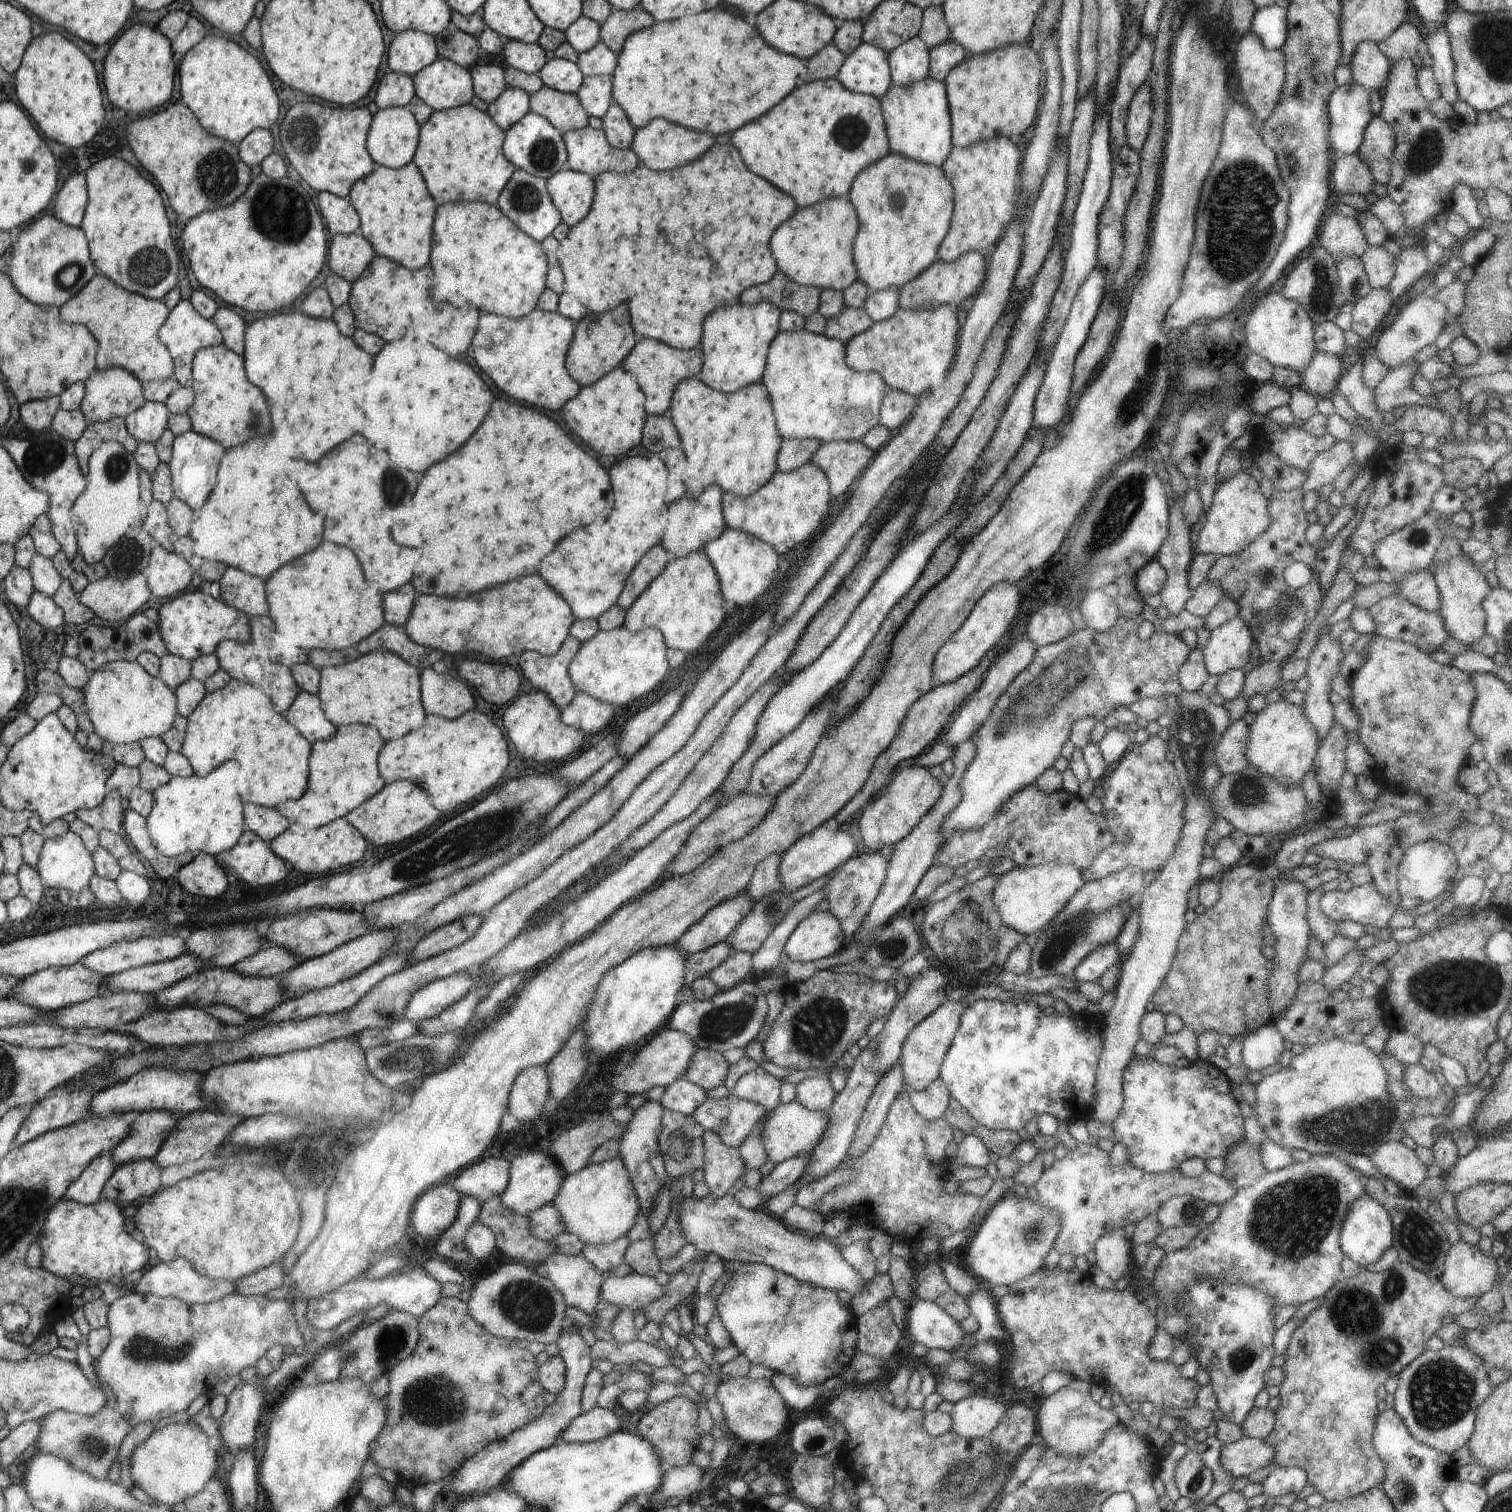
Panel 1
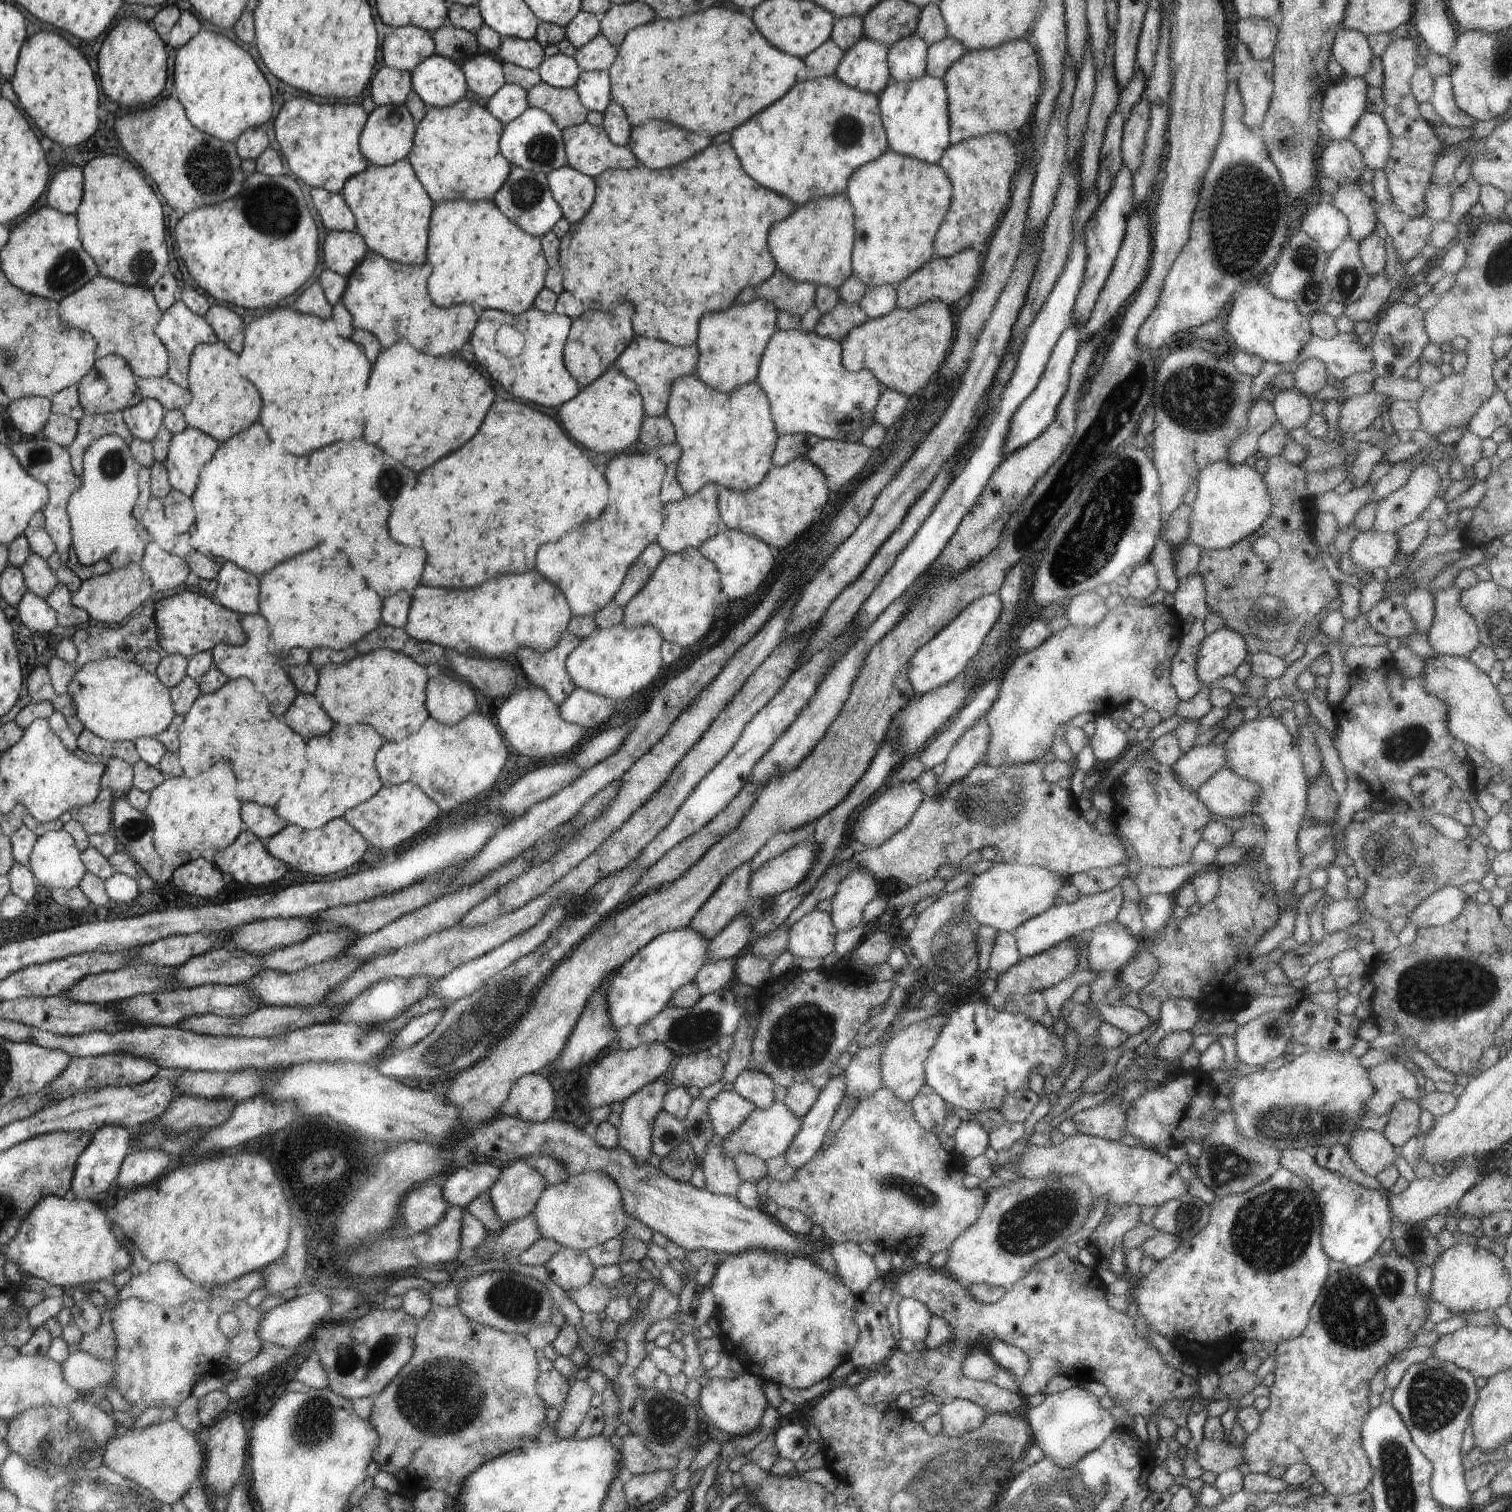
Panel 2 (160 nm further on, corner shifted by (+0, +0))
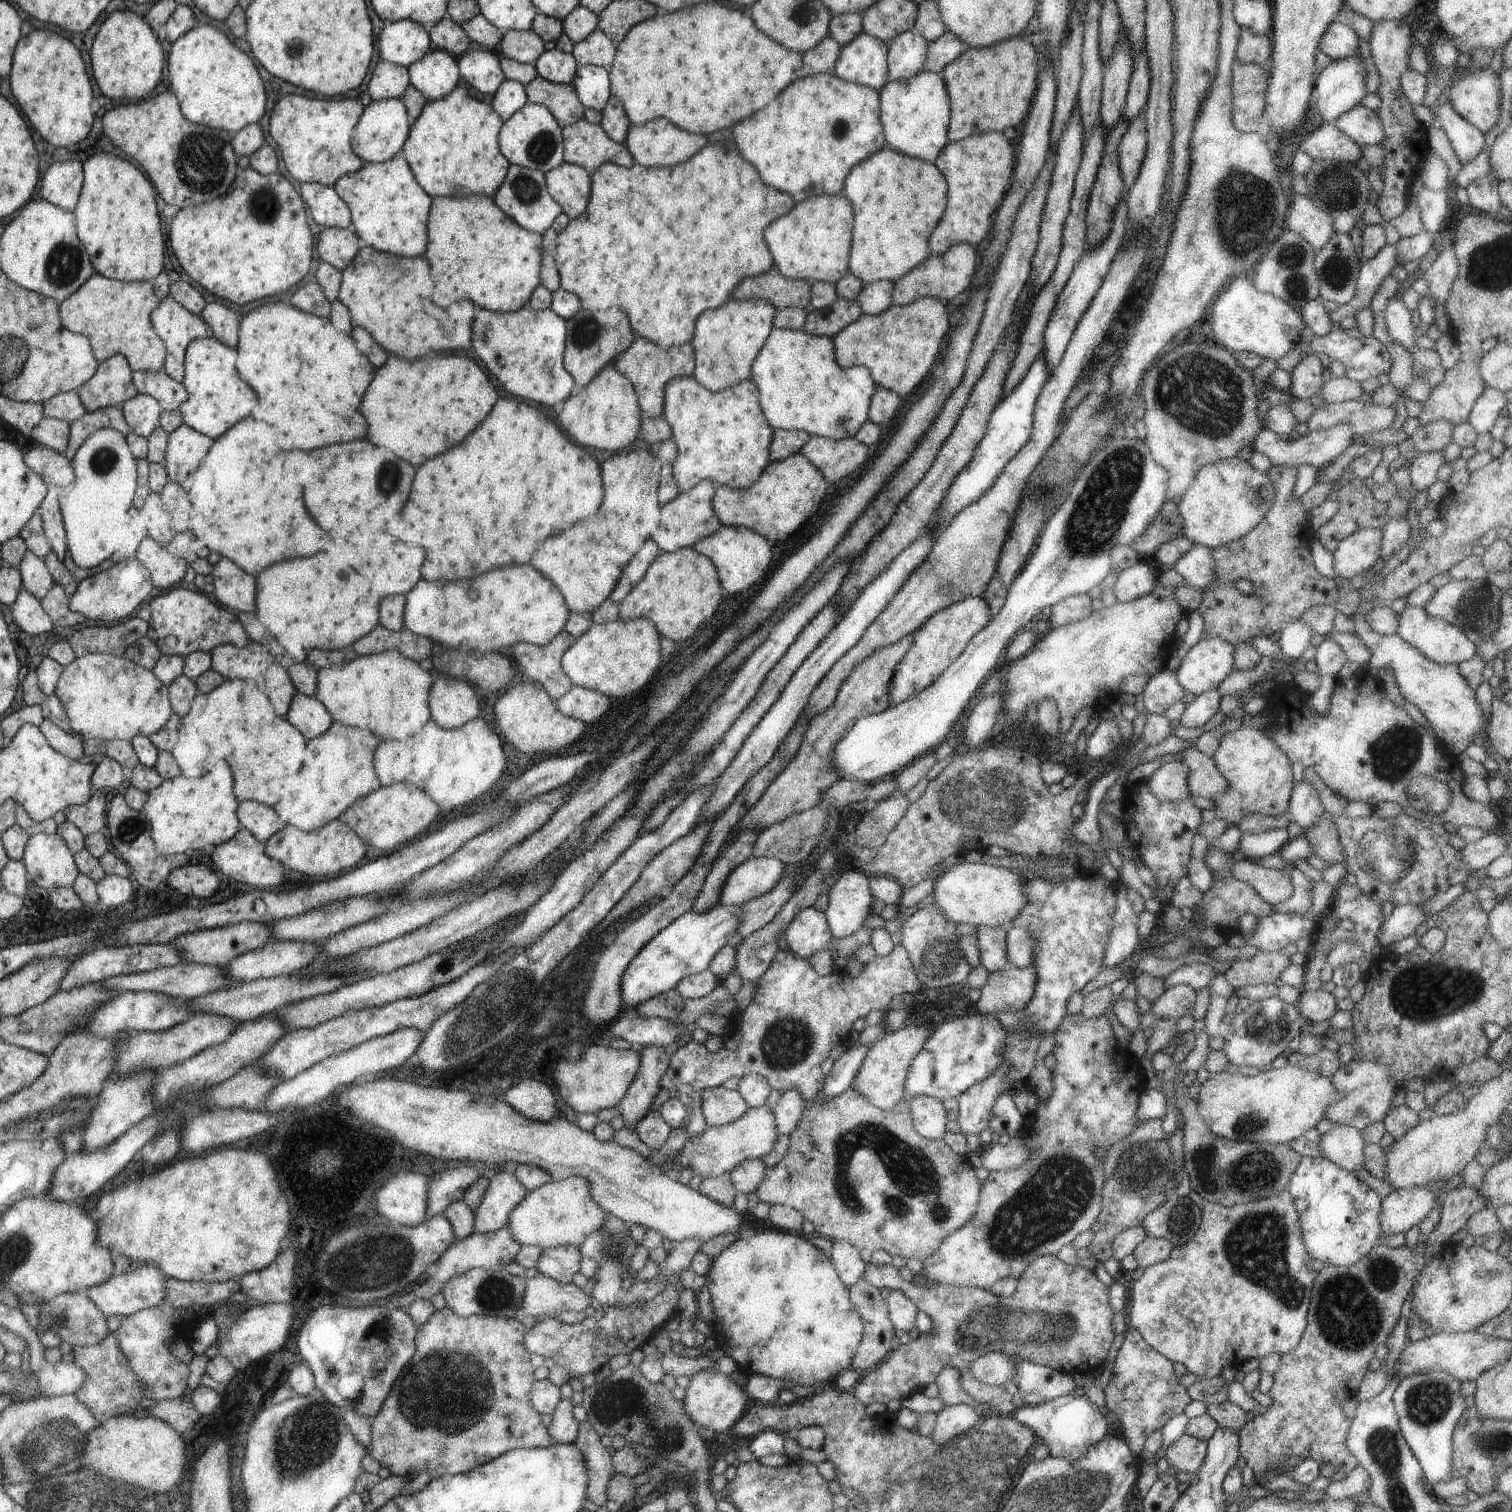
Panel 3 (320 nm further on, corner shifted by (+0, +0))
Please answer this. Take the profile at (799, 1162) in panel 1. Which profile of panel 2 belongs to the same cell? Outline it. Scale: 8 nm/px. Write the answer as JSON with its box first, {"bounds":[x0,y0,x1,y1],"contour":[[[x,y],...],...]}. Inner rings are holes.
{"bounds":[784,1071,846,1170],"contour":[[[843,1071],[839,1075],[834,1075],[826,1086],[823,1086],[816,1104],[802,1117],[803,1126],[799,1134],[795,1136],[793,1142],[784,1155],[792,1168],[798,1170],[822,1148],[828,1126],[836,1110],[845,1098],[846,1077]]]}

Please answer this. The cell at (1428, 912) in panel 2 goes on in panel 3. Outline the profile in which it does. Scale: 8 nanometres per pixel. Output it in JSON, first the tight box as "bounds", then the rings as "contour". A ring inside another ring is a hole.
{"bounds":[1377,904,1428,946],"contour":[[[1423,904],[1398,905],[1392,914],[1386,912],[1380,928],[1380,936],[1377,940],[1380,946],[1390,946],[1394,942],[1415,932],[1428,916],[1424,912]]]}

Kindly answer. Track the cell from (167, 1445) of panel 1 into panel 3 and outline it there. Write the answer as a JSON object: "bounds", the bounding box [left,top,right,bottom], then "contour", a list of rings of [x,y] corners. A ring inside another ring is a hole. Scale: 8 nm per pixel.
{"bounds":[81,1416,186,1494],"contour":[[[118,1416],[106,1420],[88,1435],[87,1451],[81,1461],[83,1466],[108,1476],[108,1479],[168,1494],[168,1490],[182,1478],[186,1454],[178,1430],[166,1421],[153,1417]]]}

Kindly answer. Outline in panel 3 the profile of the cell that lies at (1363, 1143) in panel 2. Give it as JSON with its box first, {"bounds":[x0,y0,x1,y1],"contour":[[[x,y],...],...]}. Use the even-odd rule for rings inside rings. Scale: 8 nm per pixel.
{"bounds":[1320,1125,1367,1172],"contour":[[[1334,1125],[1326,1134],[1322,1134],[1320,1150],[1324,1159],[1331,1161],[1343,1170],[1357,1172],[1366,1164],[1364,1146],[1367,1142],[1362,1131],[1347,1125]]]}

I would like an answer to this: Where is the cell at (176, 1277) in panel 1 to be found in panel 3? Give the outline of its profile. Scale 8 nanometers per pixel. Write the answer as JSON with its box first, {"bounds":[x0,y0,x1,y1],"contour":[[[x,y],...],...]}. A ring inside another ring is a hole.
{"bounds":[82,1264,166,1322],"contour":[[[153,1264],[136,1267],[132,1272],[124,1272],[120,1276],[112,1277],[100,1286],[96,1286],[82,1292],[88,1296],[98,1310],[104,1314],[107,1320],[112,1322],[119,1321],[123,1316],[132,1315],[140,1310],[158,1307],[164,1303],[166,1296],[166,1275]]]}

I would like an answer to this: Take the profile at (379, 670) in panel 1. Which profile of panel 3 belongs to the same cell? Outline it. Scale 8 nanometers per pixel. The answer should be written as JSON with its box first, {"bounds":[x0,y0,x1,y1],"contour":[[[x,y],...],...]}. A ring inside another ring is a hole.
{"bounds":[315,649,432,740],"contour":[[[396,649],[371,655],[357,655],[347,663],[317,671],[315,697],[326,706],[335,722],[355,728],[368,728],[384,740],[410,739],[430,722],[428,692],[432,676],[416,661]]]}

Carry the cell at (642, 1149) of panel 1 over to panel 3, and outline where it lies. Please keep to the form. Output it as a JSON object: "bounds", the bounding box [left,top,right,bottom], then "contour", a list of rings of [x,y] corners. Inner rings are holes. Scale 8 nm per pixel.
{"bounds":[619,1046,670,1132],"contour":[[[644,1046],[637,1048],[637,1051],[640,1052],[643,1067],[619,1105],[620,1116],[624,1118],[624,1128],[634,1132],[634,1126],[652,1111],[652,1104],[662,1090],[660,1080],[670,1065],[669,1054],[666,1054],[662,1046]]]}

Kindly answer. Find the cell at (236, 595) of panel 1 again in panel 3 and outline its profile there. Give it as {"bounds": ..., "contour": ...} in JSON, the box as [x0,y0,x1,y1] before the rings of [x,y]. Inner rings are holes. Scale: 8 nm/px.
{"bounds":[213,558,258,613],"contour":[[[222,558],[213,566],[213,594],[232,612],[254,613],[258,584],[255,576],[243,570],[232,560]]]}

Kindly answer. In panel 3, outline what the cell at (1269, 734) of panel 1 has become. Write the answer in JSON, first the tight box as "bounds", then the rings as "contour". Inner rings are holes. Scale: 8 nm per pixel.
{"bounds":[1212,726,1295,827],"contour":[[[1243,726],[1226,733],[1212,759],[1229,785],[1224,794],[1214,798],[1215,812],[1219,819],[1234,827],[1248,814],[1288,815],[1288,804],[1295,788],[1292,764],[1288,756],[1278,748],[1278,744],[1266,736],[1265,730]]]}

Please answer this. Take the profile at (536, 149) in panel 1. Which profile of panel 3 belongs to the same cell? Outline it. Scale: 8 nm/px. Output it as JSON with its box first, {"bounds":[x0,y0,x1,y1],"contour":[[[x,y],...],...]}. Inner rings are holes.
{"bounds":[499,103,565,173],"contour":[[[526,103],[518,112],[507,118],[499,135],[499,147],[503,155],[511,161],[511,165],[543,173],[559,167],[565,161],[562,160],[560,124],[545,104]]]}

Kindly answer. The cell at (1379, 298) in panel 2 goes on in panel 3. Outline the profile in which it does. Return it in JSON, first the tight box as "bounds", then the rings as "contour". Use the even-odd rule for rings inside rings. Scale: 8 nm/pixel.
{"bounds":[1330,244,1396,324],"contour":[[[1387,244],[1376,256],[1363,261],[1362,268],[1358,272],[1356,292],[1352,301],[1349,301],[1346,305],[1339,305],[1337,310],[1330,313],[1333,324],[1340,324],[1344,320],[1344,316],[1348,316],[1348,314],[1355,316],[1363,309],[1370,308],[1370,302],[1376,296],[1380,284],[1395,268],[1396,258],[1396,246]]]}

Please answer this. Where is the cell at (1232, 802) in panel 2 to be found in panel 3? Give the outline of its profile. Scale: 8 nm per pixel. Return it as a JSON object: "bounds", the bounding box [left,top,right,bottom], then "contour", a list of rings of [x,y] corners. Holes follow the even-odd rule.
{"bounds":[1178,746,1228,802],"contour":[[[1194,746],[1180,750],[1178,760],[1192,770],[1192,774],[1188,776],[1188,789],[1191,795],[1214,802],[1216,796],[1228,790],[1228,780],[1220,774],[1214,760],[1199,752]]]}

